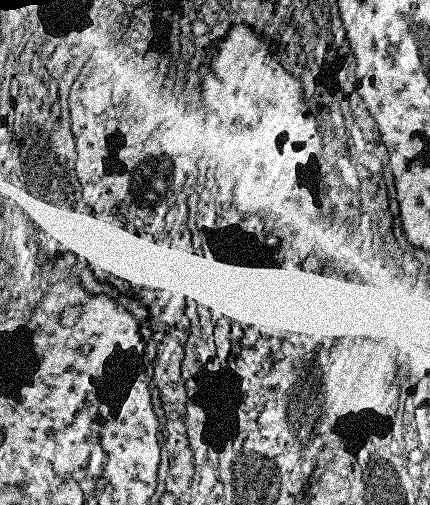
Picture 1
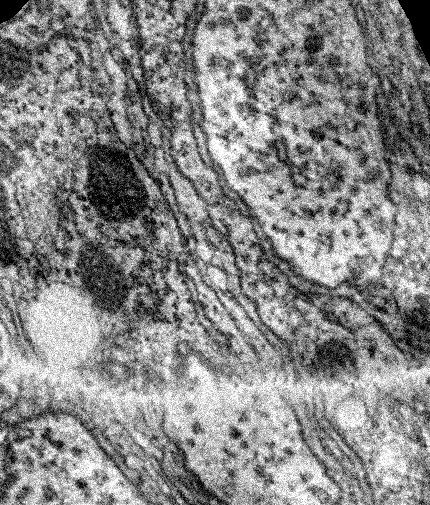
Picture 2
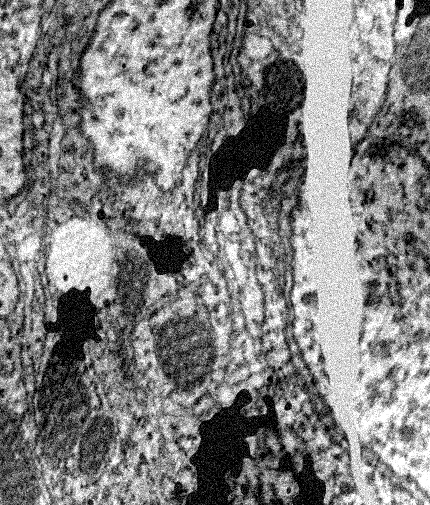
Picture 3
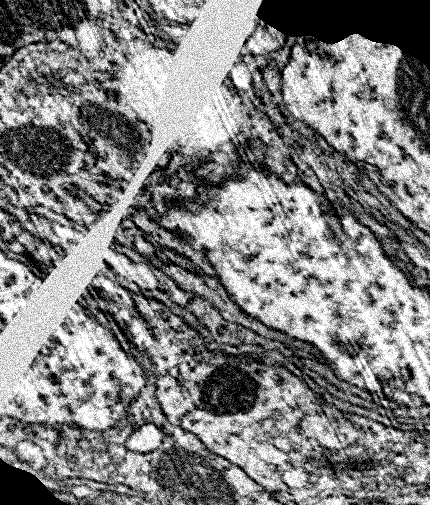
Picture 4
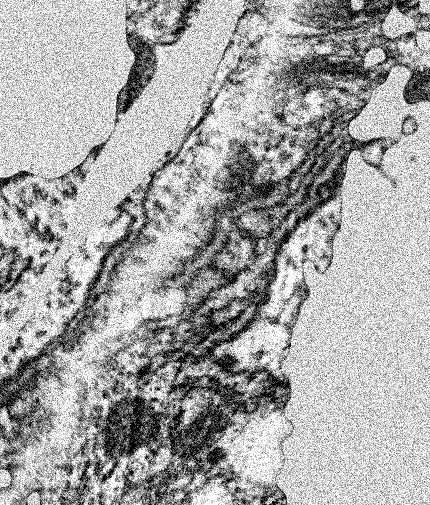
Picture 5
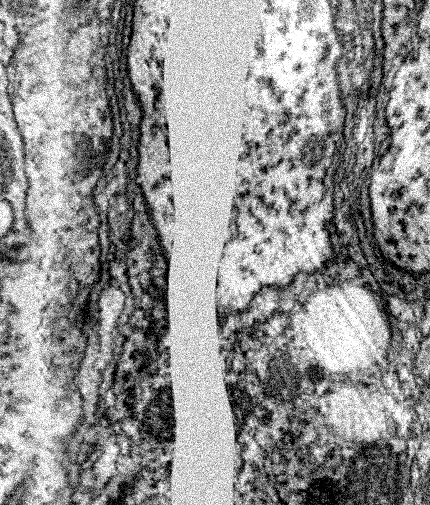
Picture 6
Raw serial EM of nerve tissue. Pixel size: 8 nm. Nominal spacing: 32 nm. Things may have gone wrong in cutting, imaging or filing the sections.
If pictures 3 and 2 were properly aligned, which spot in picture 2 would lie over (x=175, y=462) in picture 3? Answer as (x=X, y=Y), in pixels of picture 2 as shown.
(x=58, y=94)

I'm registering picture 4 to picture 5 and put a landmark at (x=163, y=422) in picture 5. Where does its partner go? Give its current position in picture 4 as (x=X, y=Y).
(x=76, y=144)

